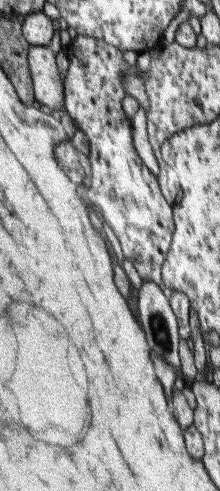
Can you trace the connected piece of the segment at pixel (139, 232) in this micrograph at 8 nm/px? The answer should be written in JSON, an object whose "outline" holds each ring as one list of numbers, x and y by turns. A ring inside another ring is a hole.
{"outline":[[76,36,66,48,68,70,64,78,64,112,72,118,88,138,88,162,90,176,84,190,86,200,94,206,102,220,110,226,118,238,124,260,128,260,142,282,152,282,168,298,168,306,178,322,180,340,190,338,190,316,186,294,172,292,160,280,160,268,164,254,172,240,172,214,170,206,162,198,158,178,146,170,132,148,130,120,122,112,122,98,126,88,122,86,122,72,134,74,134,66,124,64,122,52,102,40,90,36]]}

